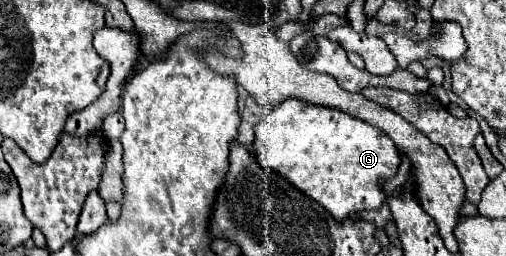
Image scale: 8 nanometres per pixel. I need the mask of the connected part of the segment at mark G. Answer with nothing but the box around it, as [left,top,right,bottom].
[255,99,401,219]

